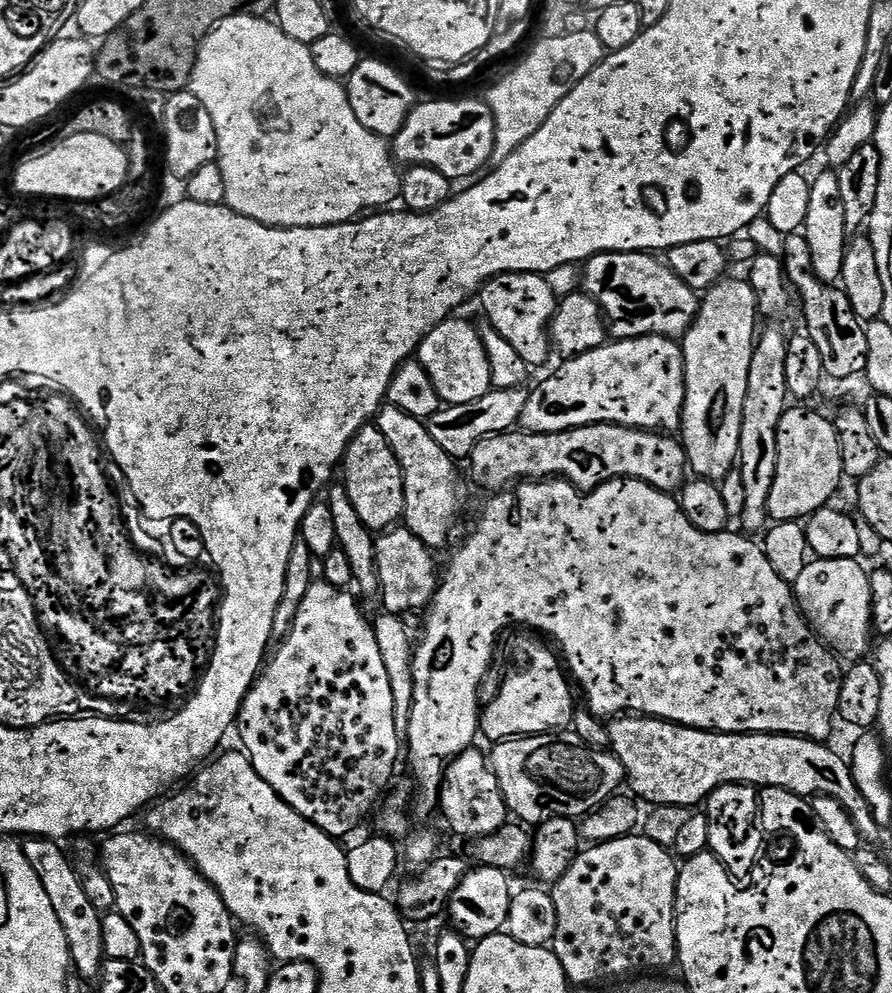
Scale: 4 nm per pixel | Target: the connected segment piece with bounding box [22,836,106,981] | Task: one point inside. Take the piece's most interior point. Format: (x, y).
(62, 881)

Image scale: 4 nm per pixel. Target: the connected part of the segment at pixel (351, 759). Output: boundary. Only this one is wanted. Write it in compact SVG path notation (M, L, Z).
M313 582L306 590L302 604L298 606L298 614L294 614L294 626L290 626L290 634L286 634L286 638L279 641L277 648L280 649L277 652L275 649L267 657L260 675L256 678L256 683L252 685L248 697L244 699L238 717L238 732L240 728L240 740L244 743L242 748L248 759L251 760L254 770L258 770L262 779L295 812L302 814L302 818L306 818L333 838L350 835L371 814L372 807L374 807L374 812L377 805L381 803L382 797L389 791L390 785L393 783L392 775L396 772L396 759L399 756L401 759L402 756L402 738L398 734L394 722L394 693L390 690L390 678L386 675L386 666L382 663L382 650L378 650L378 638L373 625L369 618L367 620L364 617L363 610L356 605L356 600L350 592L343 587L336 587L325 582Z

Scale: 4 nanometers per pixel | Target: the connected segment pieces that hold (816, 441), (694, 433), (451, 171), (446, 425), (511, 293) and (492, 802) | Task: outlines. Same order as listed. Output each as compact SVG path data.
M808 406L785 408L778 422L778 466L774 470L774 486L770 486L769 517L776 522L803 521L831 501L828 499L844 479L835 423L820 412L811 412Z
M721 278L711 288L703 293L700 308L696 312L696 320L689 326L687 332L682 337L682 347L684 349L684 405L682 406L682 414L680 415L680 427L678 429L679 439L684 445L684 459L687 467L690 469L693 477L701 480L721 481L726 478L726 474L730 474L732 468L737 467L740 458L740 443L742 442L742 414L746 406L746 382L750 378L750 358L752 357L753 347L758 339L758 327L756 328L756 320L758 321L758 313L756 310L756 295L747 279L728 280L729 278Z
M483 99L428 100L425 104L423 101L413 108L402 130L398 130L398 134L391 137L390 147L393 157L401 165L433 168L447 180L467 181L477 175L475 172L484 163L492 160L494 114Z
M524 386L493 388L491 392L482 394L482 398L474 398L474 402L441 407L426 421L430 438L434 438L434 442L454 458L471 457L474 446L483 436L497 436L499 432L513 431L519 425L528 394L529 389Z
M507 272L501 276L495 276L480 289L479 300L481 306L484 307L483 319L492 324L494 330L498 330L498 334L502 334L502 338L506 338L506 342L510 342L510 346L514 346L514 350L518 350L518 354L522 354L522 358L528 365L536 366L536 364L547 362L548 352L550 356L548 325L551 324L552 316L556 313L558 298L543 275L534 272Z
M473 746L448 761L444 768L444 777L440 783L440 807L439 811L444 812L444 820L460 836L468 836L469 841L479 840L481 836L489 836L498 832L503 824L509 823L510 813L502 790L498 786L498 778L492 773L492 766L487 755L479 752L479 747Z

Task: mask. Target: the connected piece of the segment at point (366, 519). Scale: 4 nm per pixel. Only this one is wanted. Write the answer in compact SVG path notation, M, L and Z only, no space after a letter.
M374 426L360 428L344 452L343 483L346 485L354 511L373 534L379 534L401 523L404 515L404 479L402 466L390 450L390 442L382 438L382 430Z

